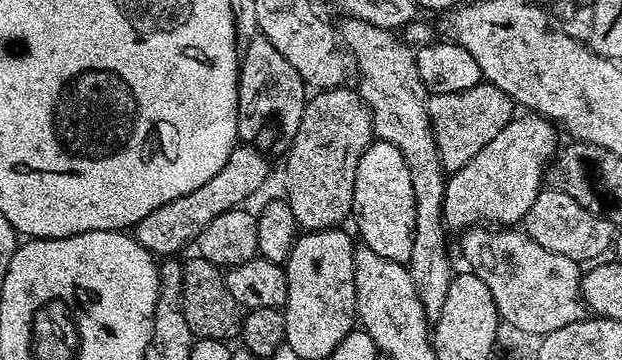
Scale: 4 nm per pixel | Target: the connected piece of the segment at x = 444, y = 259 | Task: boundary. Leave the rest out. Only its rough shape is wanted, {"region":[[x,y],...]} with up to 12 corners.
{"region":[[354,18],[343,40],[376,135],[415,190],[407,267],[436,322],[453,270],[447,173],[414,49]]}

